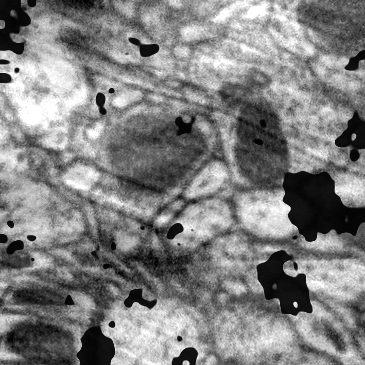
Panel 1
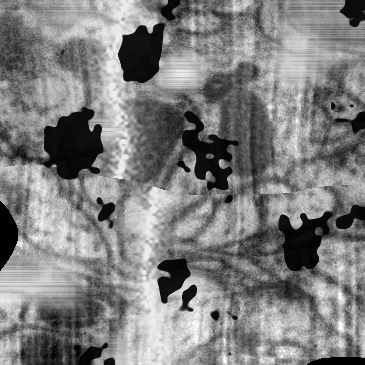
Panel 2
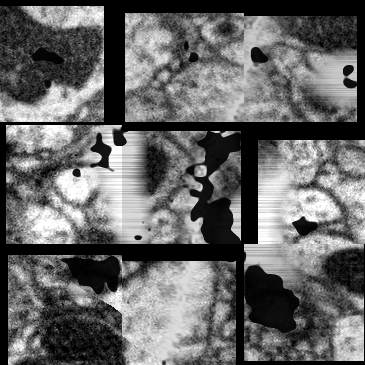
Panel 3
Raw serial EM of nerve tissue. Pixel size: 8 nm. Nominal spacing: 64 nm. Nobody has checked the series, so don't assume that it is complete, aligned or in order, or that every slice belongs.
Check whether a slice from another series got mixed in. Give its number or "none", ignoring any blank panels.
none

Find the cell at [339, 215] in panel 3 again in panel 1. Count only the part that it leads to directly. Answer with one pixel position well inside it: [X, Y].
[278, 215]

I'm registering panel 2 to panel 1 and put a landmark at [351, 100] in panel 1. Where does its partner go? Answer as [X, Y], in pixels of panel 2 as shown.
[338, 88]

